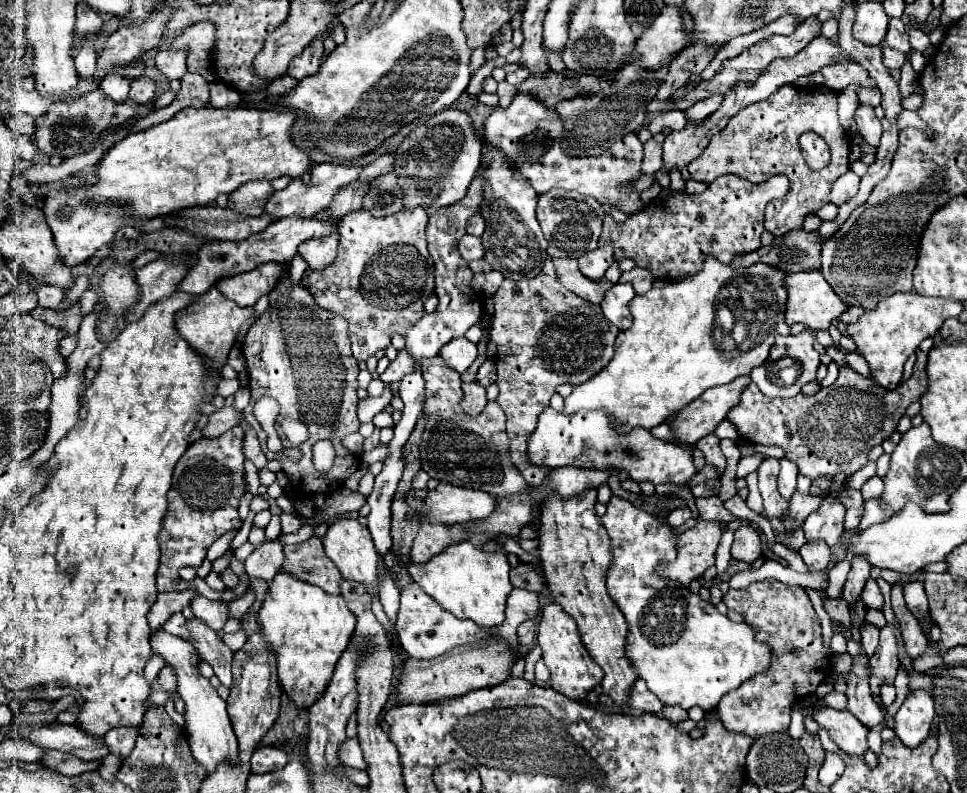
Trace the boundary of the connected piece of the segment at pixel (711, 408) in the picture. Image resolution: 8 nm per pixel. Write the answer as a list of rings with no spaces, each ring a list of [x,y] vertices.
[[[746,375],[730,381],[728,385],[718,385],[704,391],[678,413],[672,423],[674,435],[686,445],[696,445],[698,439],[712,433],[714,425],[718,425],[726,413],[740,403],[740,395],[750,383],[752,379]]]

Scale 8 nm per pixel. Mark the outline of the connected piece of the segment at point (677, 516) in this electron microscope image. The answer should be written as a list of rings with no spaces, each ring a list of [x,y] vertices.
[[[678,507],[668,515],[668,523],[672,523],[672,527],[680,527],[682,523],[686,523],[692,517],[692,511],[688,507]]]

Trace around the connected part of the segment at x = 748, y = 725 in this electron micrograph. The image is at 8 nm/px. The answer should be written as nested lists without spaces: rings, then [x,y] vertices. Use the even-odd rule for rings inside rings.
[[[774,579],[758,581],[748,589],[728,589],[722,599],[728,609],[744,615],[744,621],[758,629],[760,641],[772,647],[772,665],[766,673],[756,675],[742,683],[736,691],[728,693],[722,703],[718,703],[718,713],[722,725],[728,731],[744,733],[752,739],[770,733],[788,731],[790,709],[800,699],[800,695],[814,693],[818,683],[828,679],[828,653],[822,643],[822,631],[818,615],[802,587],[792,587]]]

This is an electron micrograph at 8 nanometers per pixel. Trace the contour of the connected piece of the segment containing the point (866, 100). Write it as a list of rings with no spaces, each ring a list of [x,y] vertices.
[[[858,87],[857,95],[859,103],[862,105],[871,106],[876,108],[881,105],[881,92],[878,88],[868,89],[865,87]]]

